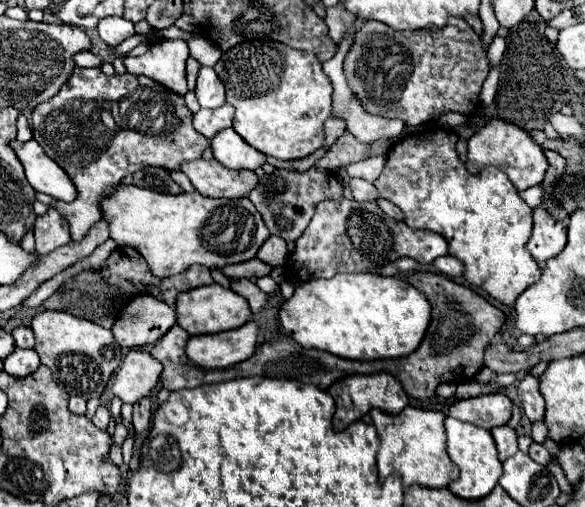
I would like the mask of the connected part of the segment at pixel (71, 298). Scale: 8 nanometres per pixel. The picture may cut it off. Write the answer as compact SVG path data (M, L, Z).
M123 246L123 248L113 250L113 254L107 258L107 268L103 268L103 270L83 270L77 276L73 276L71 280L63 282L59 286L59 290L43 302L43 308L45 310L63 310L63 312L69 312L73 316L91 320L91 322L95 322L103 328L111 328L115 324L119 312L137 294L151 294L151 296L161 298L169 306L173 306L175 296L179 292L185 292L185 290L191 290L191 288L197 288L197 286L203 286L203 284L213 284L213 280L209 276L209 270L205 270L201 266L193 266L187 272L183 272L181 276L157 280L157 278L151 276L149 266L145 264L143 256L135 248Z

